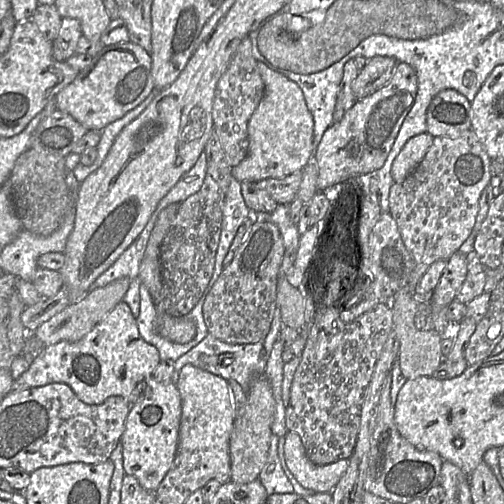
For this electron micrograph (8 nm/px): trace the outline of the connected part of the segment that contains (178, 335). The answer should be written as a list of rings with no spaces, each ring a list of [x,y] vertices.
[[[156,309],[154,328],[162,337],[177,344],[190,342],[196,334],[196,324],[190,318],[190,313],[174,317],[164,312],[158,312]]]

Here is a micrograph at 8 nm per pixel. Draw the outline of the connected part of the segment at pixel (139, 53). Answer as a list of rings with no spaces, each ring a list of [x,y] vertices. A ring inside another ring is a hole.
[[[126,41],[103,47],[91,63],[56,95],[56,106],[89,131],[101,132],[107,125],[141,104],[156,88],[151,67],[151,53],[135,43]]]

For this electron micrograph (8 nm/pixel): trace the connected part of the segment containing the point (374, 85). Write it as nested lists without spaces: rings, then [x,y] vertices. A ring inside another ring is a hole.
[[[375,56],[368,60],[352,83],[356,100],[364,99],[385,86],[392,78],[398,62],[394,58]]]

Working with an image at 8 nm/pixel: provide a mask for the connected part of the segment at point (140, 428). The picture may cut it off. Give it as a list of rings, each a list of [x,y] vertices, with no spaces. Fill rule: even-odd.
[[[152,377],[139,400],[131,406],[120,439],[125,475],[135,477],[148,492],[155,492],[170,470],[178,444],[182,402],[175,383],[162,384]]]

